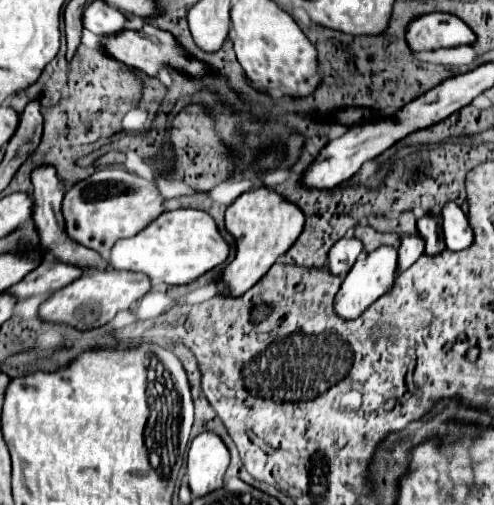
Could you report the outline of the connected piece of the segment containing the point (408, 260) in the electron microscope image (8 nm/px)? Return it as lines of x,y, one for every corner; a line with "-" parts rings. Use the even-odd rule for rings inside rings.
403,235
401,247
399,247
399,271
405,271
411,267
425,251
425,243
419,235

